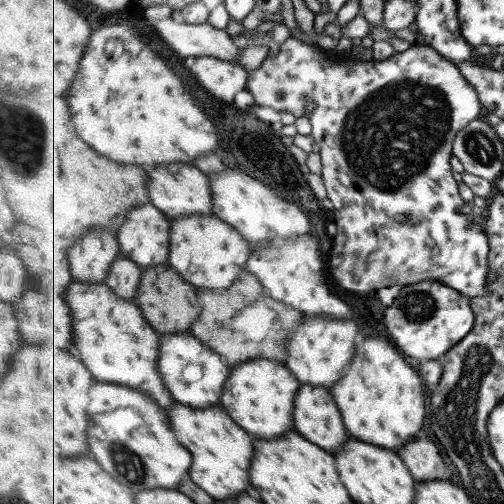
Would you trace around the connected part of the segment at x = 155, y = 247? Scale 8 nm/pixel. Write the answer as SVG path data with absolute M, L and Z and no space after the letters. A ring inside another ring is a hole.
M152 202L133 208L127 216L126 223L117 232L122 252L143 269L159 266L159 264L168 266L171 254L171 226L172 220Z

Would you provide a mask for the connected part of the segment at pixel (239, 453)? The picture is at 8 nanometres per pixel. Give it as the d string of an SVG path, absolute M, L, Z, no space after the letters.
M175 402L167 412L179 440L183 440L183 444L187 444L195 456L191 476L197 486L203 486L205 492L217 500L229 500L251 488L249 466L255 454L255 438L247 434L235 420L231 420L222 404L207 410L195 410L191 406Z

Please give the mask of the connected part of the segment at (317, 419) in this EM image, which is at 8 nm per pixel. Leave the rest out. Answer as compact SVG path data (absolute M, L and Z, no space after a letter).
M302 384L298 395L295 396L294 420L297 432L313 444L319 444L321 448L325 448L326 452L331 452L333 456L346 447L349 438L351 438L346 425L343 424L343 417L337 408L334 396L327 388Z

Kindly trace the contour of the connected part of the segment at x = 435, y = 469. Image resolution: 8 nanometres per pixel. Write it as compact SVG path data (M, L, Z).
M415 440L399 450L403 460L407 460L415 480L429 482L429 480L449 480L451 470L447 468L443 456L439 458L439 448L429 440Z

